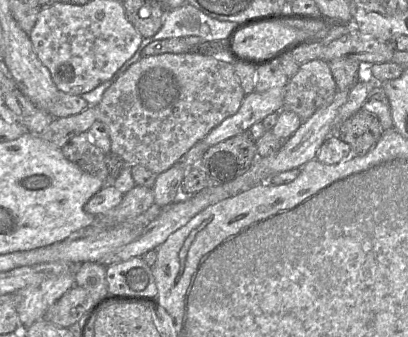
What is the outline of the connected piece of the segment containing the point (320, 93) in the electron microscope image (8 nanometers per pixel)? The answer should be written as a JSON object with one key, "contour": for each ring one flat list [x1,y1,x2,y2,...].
{"contour":[[315,59,300,65,298,72,289,79,284,88,283,109,297,114,302,122,307,121,318,109,327,106,337,92,337,85,328,62]]}

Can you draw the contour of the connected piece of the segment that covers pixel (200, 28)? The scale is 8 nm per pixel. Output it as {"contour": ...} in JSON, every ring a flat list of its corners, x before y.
{"contour":[[189,3,176,9,166,8,160,31,150,39,143,38,140,48,154,40,189,36,198,36,203,41,219,41,223,46,230,43,238,29,238,24,234,23,212,18]]}

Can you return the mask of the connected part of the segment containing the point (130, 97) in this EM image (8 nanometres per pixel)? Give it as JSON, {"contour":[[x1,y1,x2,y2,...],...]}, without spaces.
{"contour":[[195,53,183,54,161,54,155,56,144,56,136,63,132,64,117,81,115,81,103,94,100,103,97,106,97,120,100,120,108,127,111,153,120,156,129,166,142,165,154,172,160,174,178,163,181,157,189,151,196,143,203,141,204,138,225,119,233,116,239,110,245,93,237,79,234,66,225,57,203,56]]}

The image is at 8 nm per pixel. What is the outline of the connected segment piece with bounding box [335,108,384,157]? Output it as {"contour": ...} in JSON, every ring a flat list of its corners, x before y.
{"contour":[[362,108,342,122,335,133,350,145,354,157,367,154,377,144,383,132,378,118]]}

